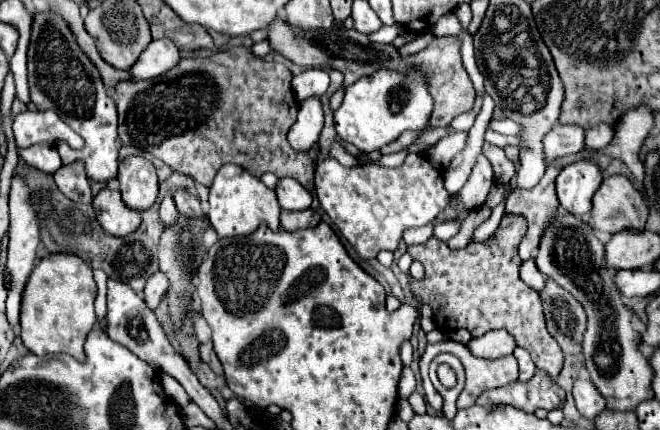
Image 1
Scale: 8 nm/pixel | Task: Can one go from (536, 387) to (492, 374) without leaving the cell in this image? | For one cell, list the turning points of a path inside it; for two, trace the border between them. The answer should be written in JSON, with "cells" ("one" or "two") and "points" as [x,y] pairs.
{"cells":"two","points":[[476,403],[483,392],[493,388],[500,388],[511,382],[516,382],[518,379]]}

